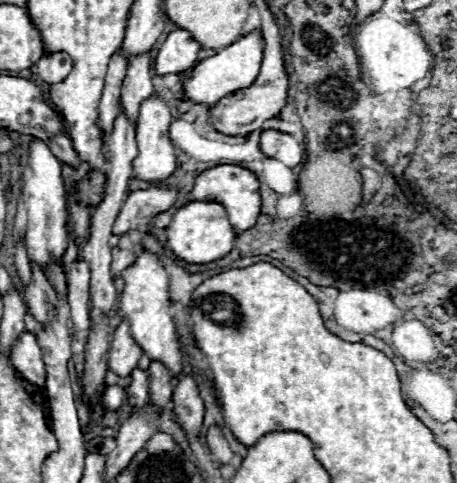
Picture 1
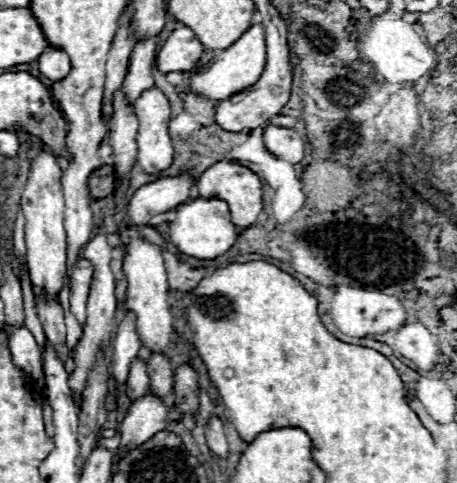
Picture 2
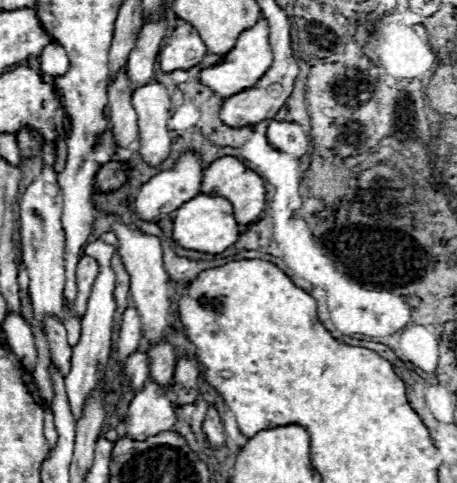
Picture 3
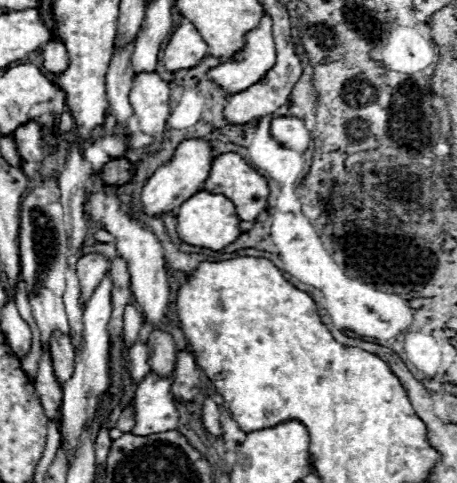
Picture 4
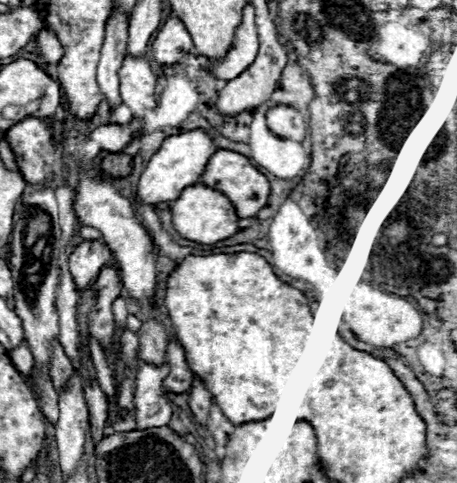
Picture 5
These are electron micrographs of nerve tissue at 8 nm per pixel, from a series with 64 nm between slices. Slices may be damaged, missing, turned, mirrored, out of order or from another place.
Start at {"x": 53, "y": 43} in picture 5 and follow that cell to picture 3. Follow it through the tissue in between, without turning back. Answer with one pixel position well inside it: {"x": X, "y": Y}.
{"x": 55, "y": 63}

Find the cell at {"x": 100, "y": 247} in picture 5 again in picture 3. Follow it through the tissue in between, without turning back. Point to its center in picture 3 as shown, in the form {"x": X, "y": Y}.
{"x": 88, "y": 269}

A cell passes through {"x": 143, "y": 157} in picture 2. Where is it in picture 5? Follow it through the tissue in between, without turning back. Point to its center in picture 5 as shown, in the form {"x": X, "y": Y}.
{"x": 137, "y": 81}

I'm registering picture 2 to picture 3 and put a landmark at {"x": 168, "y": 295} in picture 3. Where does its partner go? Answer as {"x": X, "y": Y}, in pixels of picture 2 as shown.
{"x": 168, "y": 295}

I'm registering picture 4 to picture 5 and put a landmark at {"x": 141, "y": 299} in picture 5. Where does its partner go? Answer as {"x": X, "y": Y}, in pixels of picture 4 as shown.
{"x": 151, "y": 303}

